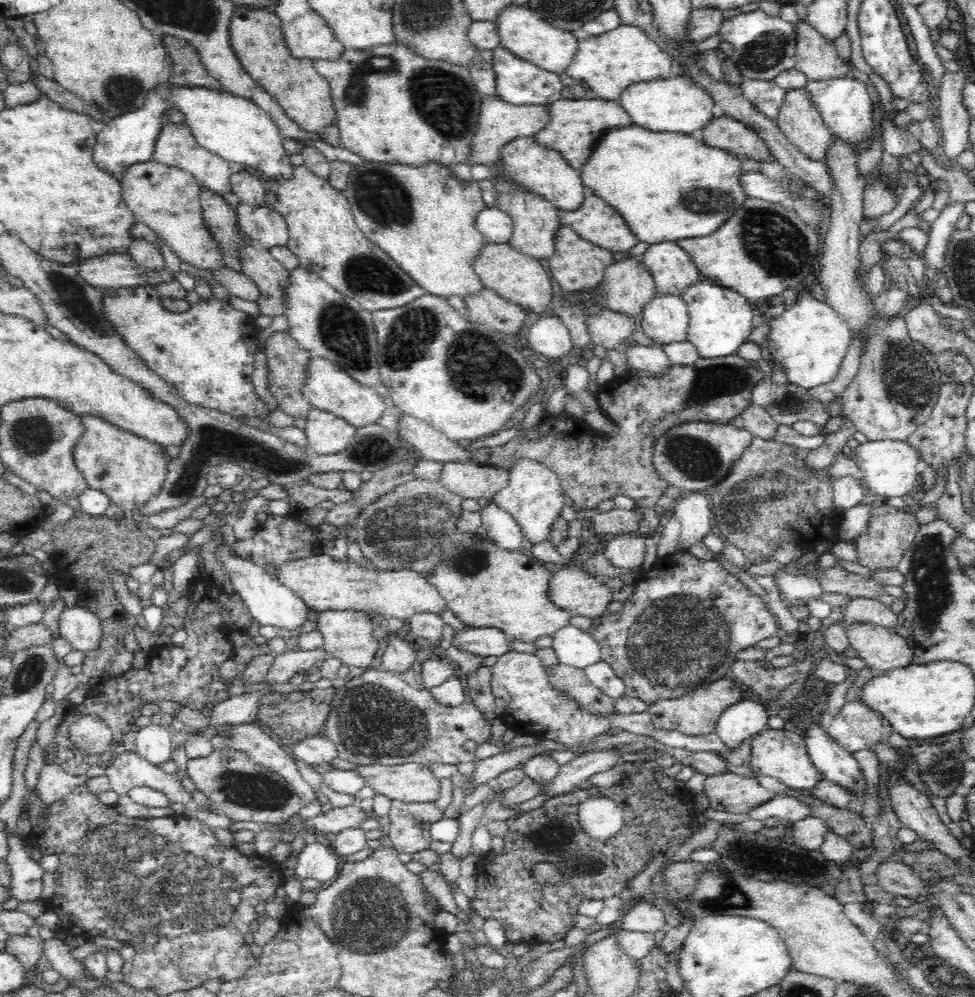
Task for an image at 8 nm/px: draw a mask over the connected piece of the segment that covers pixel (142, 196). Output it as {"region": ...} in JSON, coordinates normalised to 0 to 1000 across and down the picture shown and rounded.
{"region":[[[154,159],[137,164],[127,179],[123,180],[128,207],[137,215],[138,221],[148,224],[168,241],[186,263],[193,263],[205,271],[228,271],[228,250],[216,239],[208,224],[208,212],[204,202],[207,189],[193,173],[183,168],[172,168]]]}

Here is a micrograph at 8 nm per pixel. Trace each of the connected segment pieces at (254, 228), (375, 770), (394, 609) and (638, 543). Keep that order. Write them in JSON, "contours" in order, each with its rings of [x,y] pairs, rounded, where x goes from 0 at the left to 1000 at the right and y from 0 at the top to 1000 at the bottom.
{"contours":[[[[247,203],[241,209],[250,241],[273,250],[293,248],[296,230],[293,221],[279,209]]],[[[433,766],[367,767],[363,770],[385,796],[394,796],[401,802],[437,804],[451,798],[451,781],[447,781],[441,769]]],[[[332,555],[320,557],[313,561],[295,563],[287,566],[283,570],[282,580],[285,585],[295,589],[302,597],[310,601],[310,604],[316,607],[325,614],[330,614],[338,611],[359,611],[367,614],[387,614],[394,620],[408,620],[414,624],[415,629],[409,633],[410,636],[418,637],[417,632],[421,630],[418,622],[427,615],[443,615],[451,617],[458,611],[457,605],[454,604],[453,597],[449,596],[445,588],[441,588],[441,583],[437,583],[437,576],[423,573],[423,571],[414,571],[404,573],[401,571],[383,571],[368,568],[365,564],[360,564],[360,561],[349,562],[343,561],[338,557]]],[[[636,535],[623,544],[621,559],[632,570],[652,570],[661,564],[662,538],[653,535]]]]}

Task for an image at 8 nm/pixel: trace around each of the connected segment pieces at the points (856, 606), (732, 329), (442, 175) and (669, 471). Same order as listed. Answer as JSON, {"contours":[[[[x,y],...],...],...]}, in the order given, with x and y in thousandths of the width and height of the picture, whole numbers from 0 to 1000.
{"contours":[[[[882,599],[871,601],[865,616],[865,622],[869,628],[879,625],[894,626],[911,631],[920,628],[920,617],[901,601]]],[[[718,281],[710,285],[698,296],[704,303],[708,323],[704,341],[715,349],[717,357],[722,360],[738,359],[753,355],[773,329],[773,306],[763,300],[757,293],[731,285],[726,281]]],[[[373,161],[362,166],[358,185],[352,193],[359,202],[369,232],[405,261],[435,294],[455,300],[462,297],[476,300],[492,295],[497,289],[486,273],[486,261],[498,244],[496,236],[487,229],[487,222],[499,209],[488,181],[470,181],[465,171],[447,161],[433,166]]],[[[708,423],[689,429],[671,443],[671,469],[687,487],[699,491],[728,492],[749,473],[753,463],[769,447],[771,436],[749,425]]]]}

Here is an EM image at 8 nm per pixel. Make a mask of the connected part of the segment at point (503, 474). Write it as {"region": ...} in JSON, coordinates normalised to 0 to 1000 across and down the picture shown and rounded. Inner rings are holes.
{"region":[[[457,463],[450,482],[453,487],[476,499],[504,502],[522,481],[520,469],[486,463]]]}

